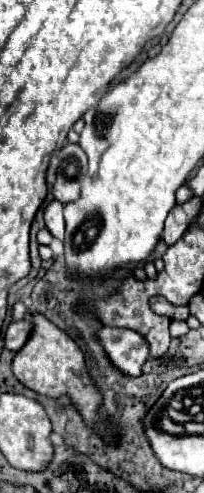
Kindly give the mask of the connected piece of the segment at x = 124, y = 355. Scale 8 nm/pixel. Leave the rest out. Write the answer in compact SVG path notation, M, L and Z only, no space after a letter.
M103 326L99 332L99 342L109 354L111 362L129 376L139 376L143 362L149 358L147 340L129 328Z

